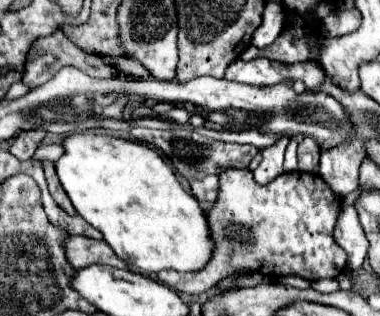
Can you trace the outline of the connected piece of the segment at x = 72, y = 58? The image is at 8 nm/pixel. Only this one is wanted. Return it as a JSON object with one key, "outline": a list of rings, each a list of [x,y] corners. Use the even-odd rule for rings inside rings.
{"outline":[[[57,30],[55,34],[47,36],[47,38],[39,38],[33,46],[31,46],[31,52],[29,52],[29,58],[27,58],[27,64],[25,64],[25,76],[23,76],[23,82],[29,86],[29,88],[37,88],[41,84],[45,84],[53,74],[59,72],[59,68],[63,66],[75,66],[79,70],[83,70],[85,74],[89,76],[95,76],[95,78],[127,78],[129,74],[121,72],[119,68],[113,68],[109,66],[107,62],[103,62],[101,56],[95,56],[95,54],[89,54],[85,50],[81,50],[79,46],[75,46],[69,38],[65,38],[65,34],[61,30]]]}

